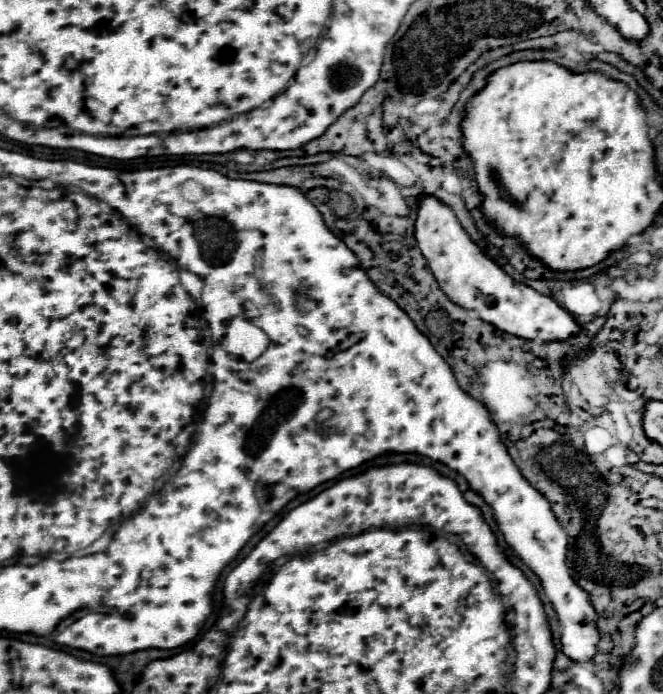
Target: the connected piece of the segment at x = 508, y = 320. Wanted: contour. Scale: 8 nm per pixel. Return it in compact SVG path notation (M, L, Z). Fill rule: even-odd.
M421 194L417 198L415 242L441 290L455 304L467 310L475 310L485 322L493 324L495 328L523 340L539 342L563 342L569 336L581 332L581 326L575 322L575 318L551 296L539 294L537 290L515 282L487 254L483 254L461 228L453 210L431 194Z

